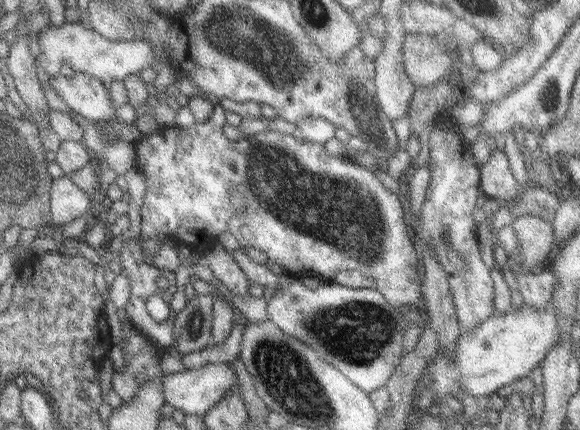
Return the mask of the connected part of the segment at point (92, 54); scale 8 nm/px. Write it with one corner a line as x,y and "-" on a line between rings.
65,22
61,26
48,25
34,37
34,51
36,62
47,76
54,77
59,75
62,64
69,64
73,72
80,72
85,76
92,76
110,85
114,81
122,81
129,75
137,74
144,68
151,67
153,49
148,42
142,40
112,40
103,38
92,28
87,29
77,23

